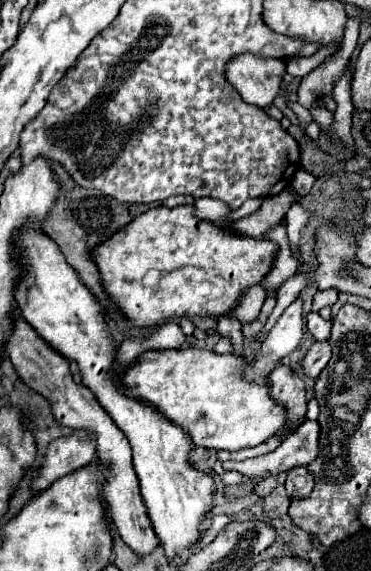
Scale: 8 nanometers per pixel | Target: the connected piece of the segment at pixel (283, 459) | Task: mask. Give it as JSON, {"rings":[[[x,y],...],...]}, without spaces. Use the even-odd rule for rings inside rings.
{"rings":[[[305,419],[299,425],[299,429],[293,435],[289,435],[275,451],[241,463],[227,461],[223,463],[223,467],[237,469],[239,473],[249,477],[263,477],[269,471],[271,475],[275,475],[273,471],[287,471],[297,465],[309,465],[317,459],[317,453],[319,453],[319,445],[317,445],[319,429],[321,429],[319,421]]]}

